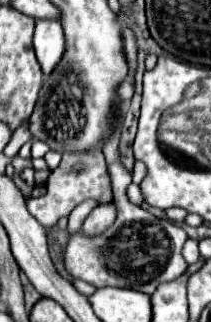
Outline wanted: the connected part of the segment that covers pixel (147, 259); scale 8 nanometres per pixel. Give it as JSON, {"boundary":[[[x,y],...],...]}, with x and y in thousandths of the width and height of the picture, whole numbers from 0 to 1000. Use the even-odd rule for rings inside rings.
{"boundary":[[[573,326],[545,332],[536,394],[498,419],[479,444],[479,469],[507,494],[517,543],[526,543],[526,587],[536,587],[536,630],[555,643],[545,693],[469,736],[393,742],[393,730],[346,724],[327,736],[308,773],[308,829],[355,866],[393,866],[441,879],[450,891],[592,891],[640,898],[668,910],[716,916],[763,879],[820,873],[858,860],[886,835],[886,811],[858,792],[858,773],[886,748],[886,724],[801,680],[744,680],[706,655],[668,649],[659,637],[602,618],[602,581],[621,575],[621,537],[573,506],[564,481],[564,432],[573,432],[573,388],[583,388],[583,339]]]}

